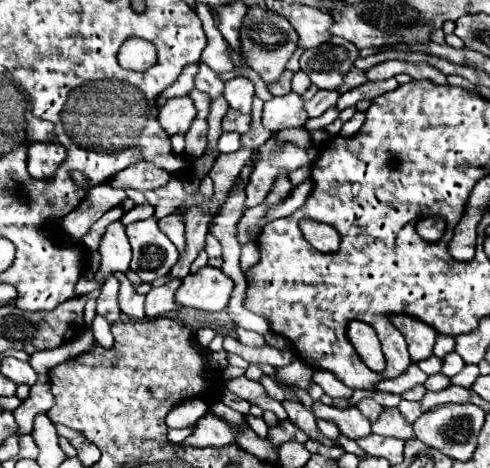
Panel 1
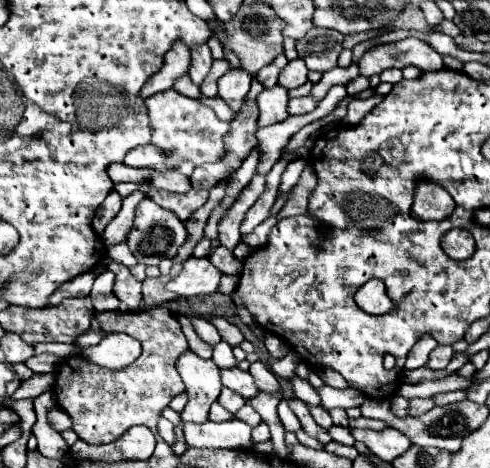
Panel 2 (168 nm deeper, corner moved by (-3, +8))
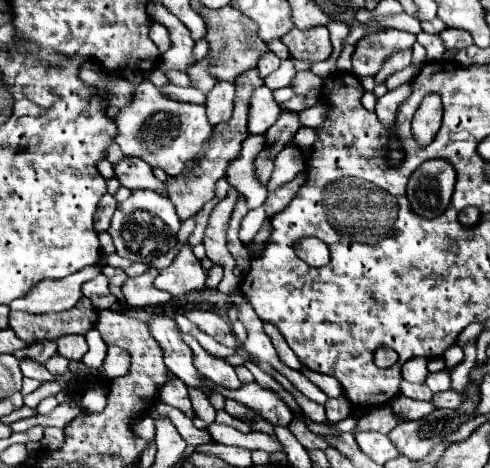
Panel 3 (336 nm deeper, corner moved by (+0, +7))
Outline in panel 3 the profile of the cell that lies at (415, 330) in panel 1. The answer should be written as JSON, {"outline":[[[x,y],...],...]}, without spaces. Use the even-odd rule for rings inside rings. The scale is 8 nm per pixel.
{"outline":[[[413,357],[409,361],[405,361],[403,365],[403,379],[411,381],[411,383],[421,383],[427,377],[427,359],[425,357]]]}

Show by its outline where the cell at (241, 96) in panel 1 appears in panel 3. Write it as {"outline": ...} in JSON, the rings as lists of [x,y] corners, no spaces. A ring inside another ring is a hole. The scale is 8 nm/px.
{"outline":[[[217,81],[215,87],[207,93],[207,113],[209,121],[213,125],[221,121],[229,121],[233,111],[233,99],[235,99],[235,83],[233,81]]]}

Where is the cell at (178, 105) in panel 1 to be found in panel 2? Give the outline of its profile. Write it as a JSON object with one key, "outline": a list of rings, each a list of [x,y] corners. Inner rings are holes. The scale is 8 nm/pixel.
{"outline":[[[170,88],[168,92],[158,92],[156,96],[150,96],[146,100],[146,110],[152,128],[150,144],[168,152],[168,160],[164,162],[166,168],[174,170],[186,160],[190,160],[194,166],[202,166],[208,162],[216,162],[224,156],[224,136],[230,130],[230,126],[202,102],[180,96]]]}

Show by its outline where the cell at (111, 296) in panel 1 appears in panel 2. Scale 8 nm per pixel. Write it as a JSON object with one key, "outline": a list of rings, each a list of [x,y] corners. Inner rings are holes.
{"outline":[[[104,270],[98,274],[94,286],[92,286],[92,292],[90,292],[90,298],[94,302],[94,308],[98,312],[104,312],[104,310],[118,310],[120,308],[120,300],[116,300],[114,292],[112,292],[112,284],[114,284],[114,276],[110,270]]]}

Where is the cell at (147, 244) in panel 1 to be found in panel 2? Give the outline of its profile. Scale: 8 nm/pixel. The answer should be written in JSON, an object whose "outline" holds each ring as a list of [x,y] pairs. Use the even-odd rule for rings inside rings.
{"outline":[[[144,198],[138,204],[136,216],[134,216],[134,226],[132,226],[132,230],[128,234],[128,240],[126,240],[130,252],[136,256],[138,262],[158,266],[158,262],[162,258],[174,258],[178,248],[184,244],[184,240],[186,240],[184,224],[180,222],[178,216],[172,216],[172,212],[168,212],[166,208],[160,208],[150,198]]]}

